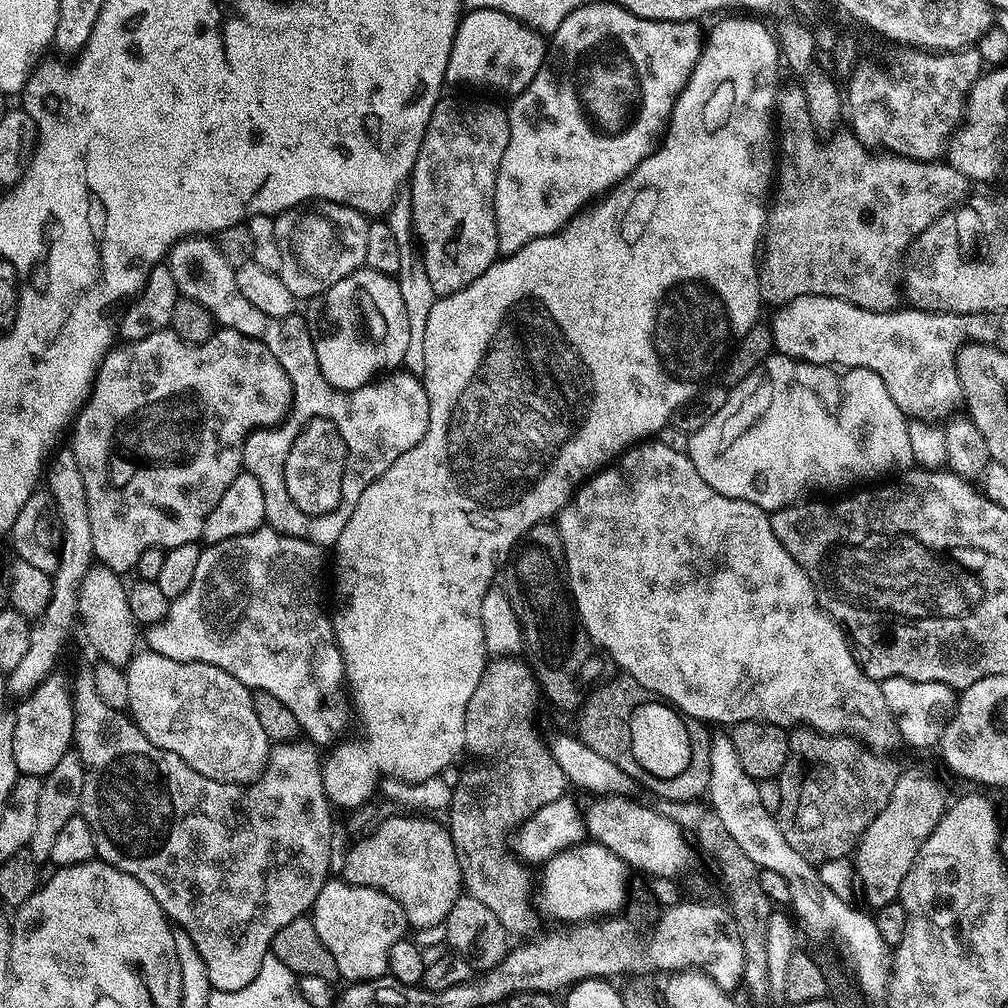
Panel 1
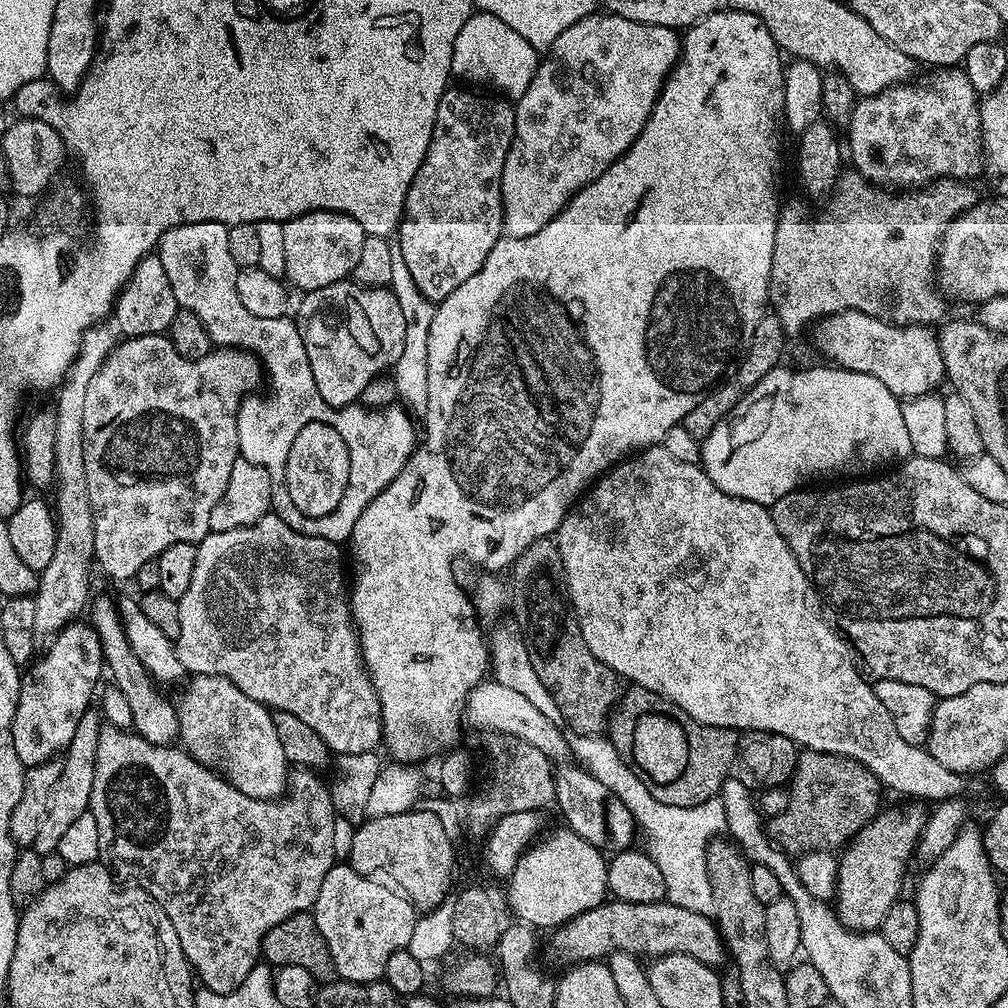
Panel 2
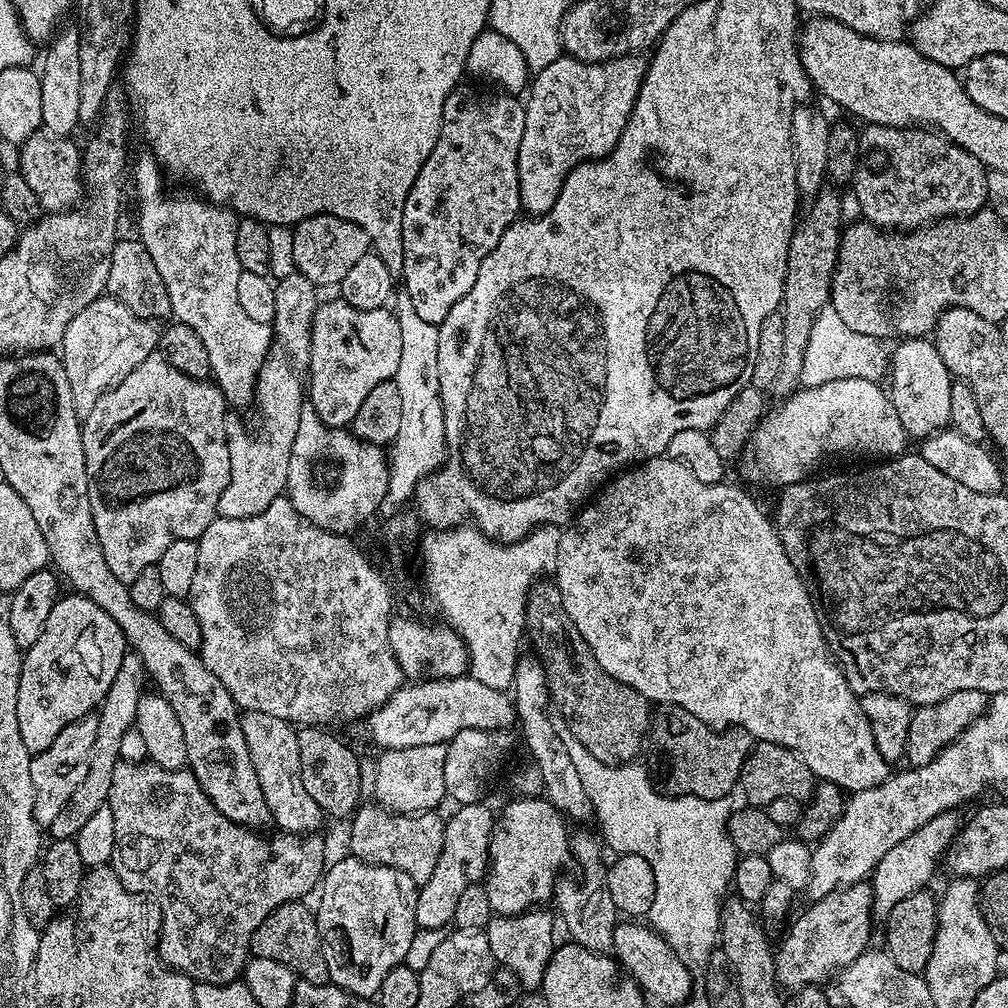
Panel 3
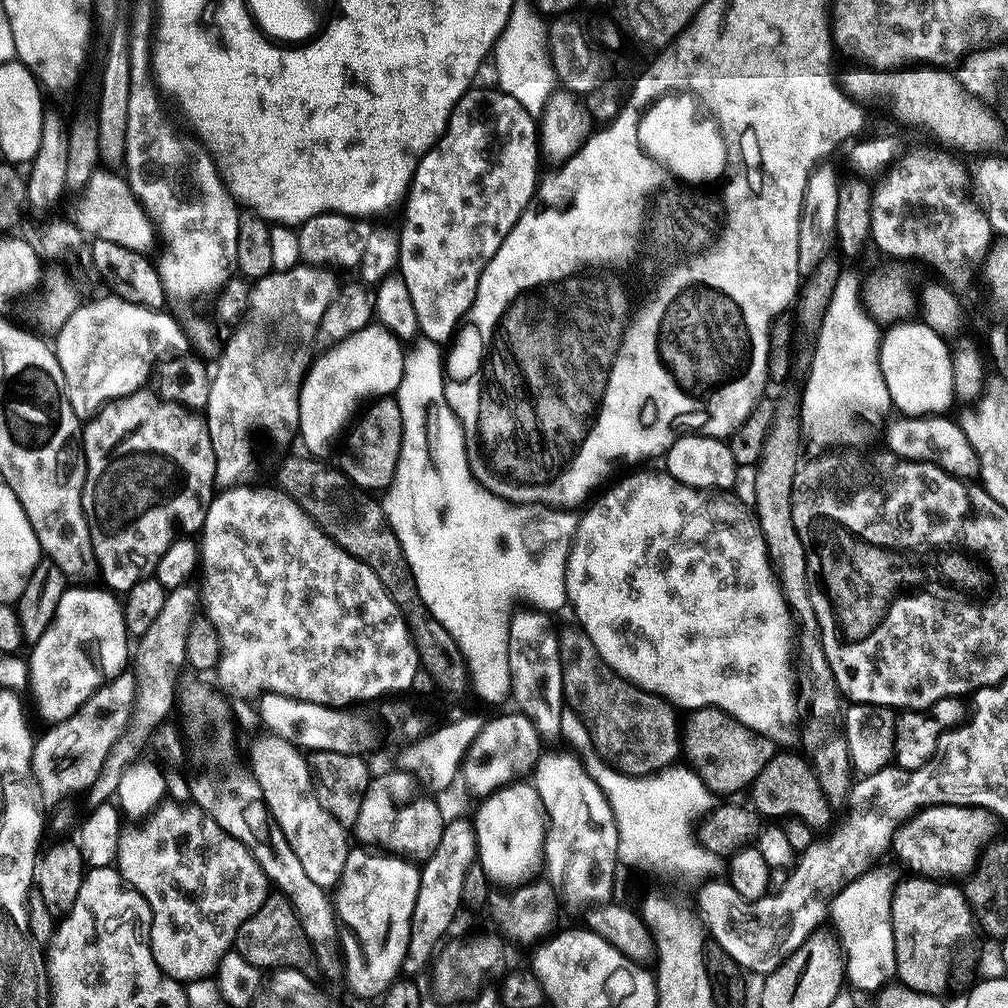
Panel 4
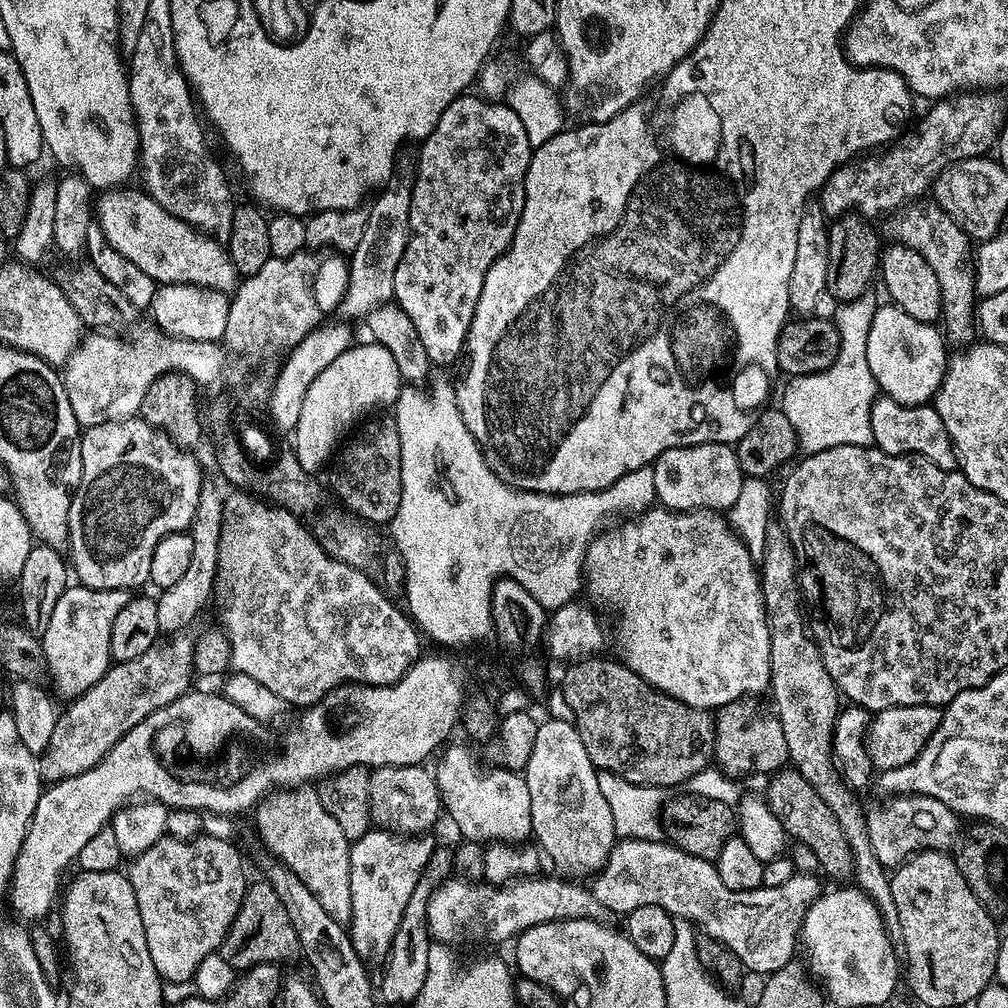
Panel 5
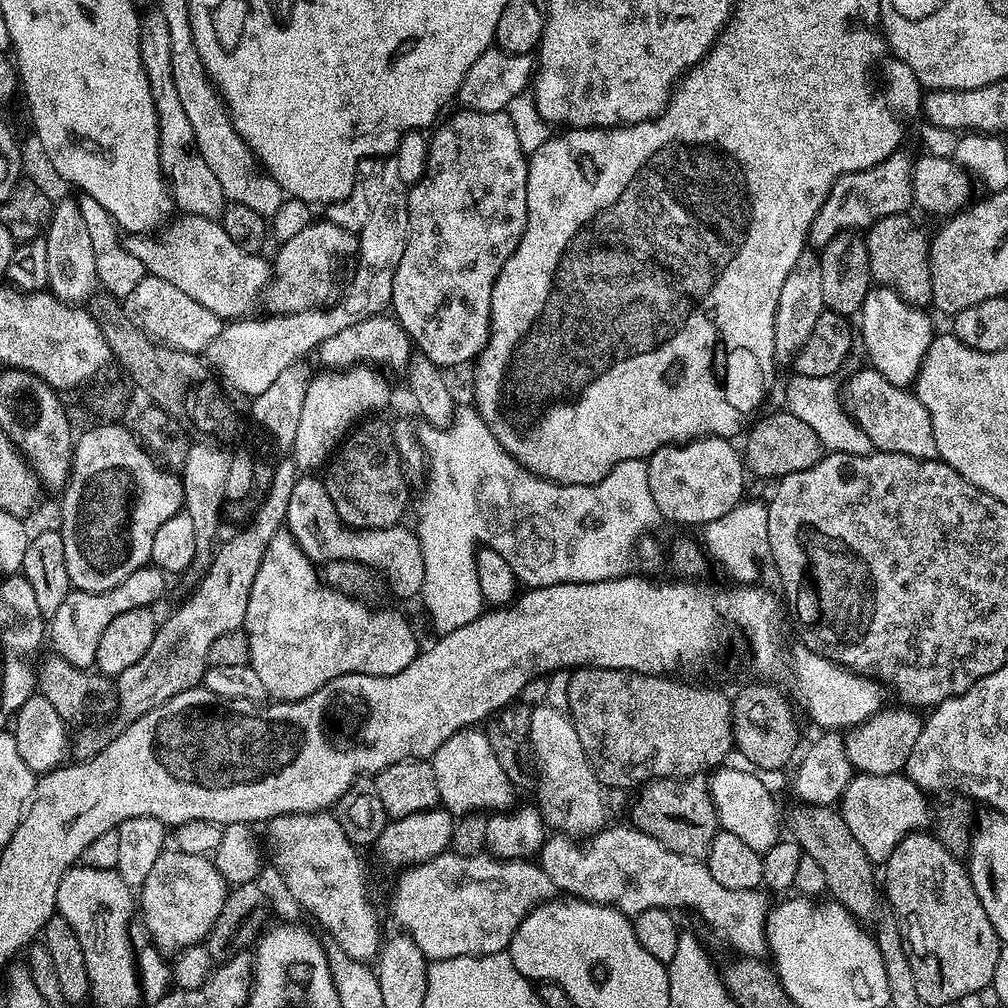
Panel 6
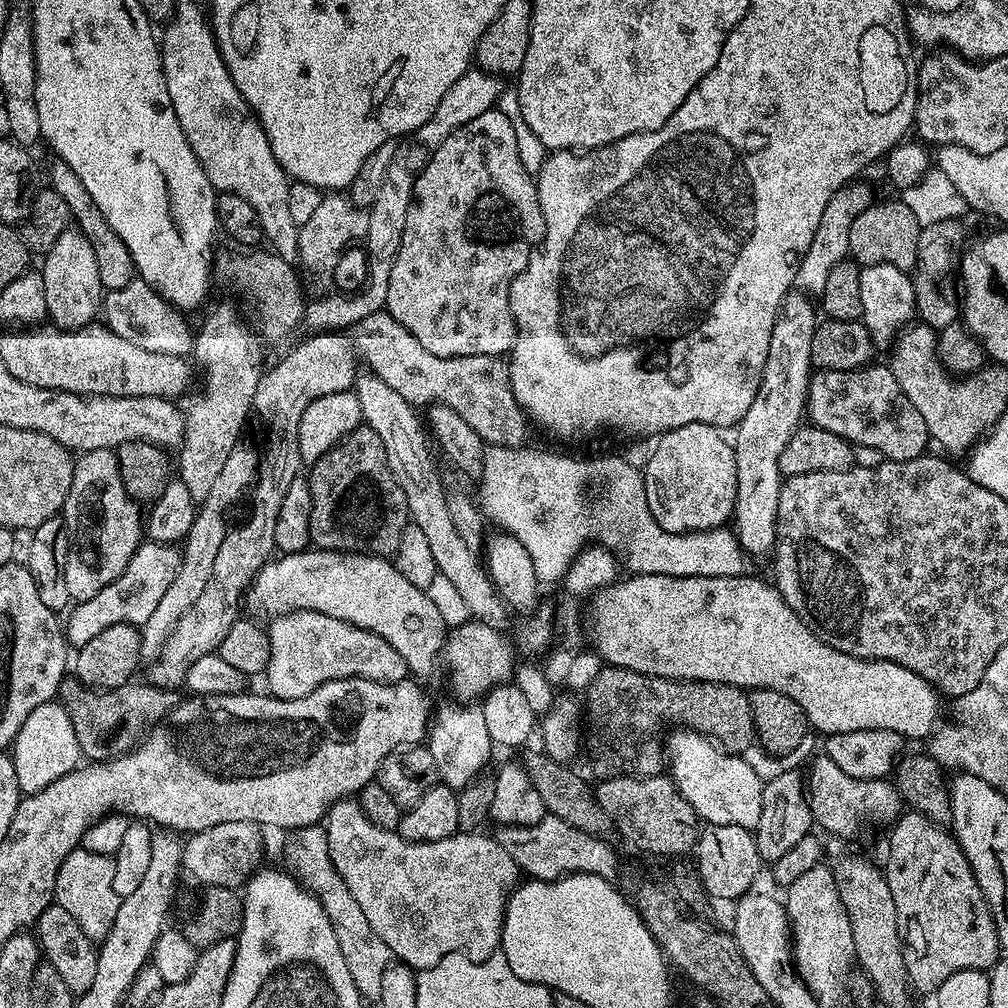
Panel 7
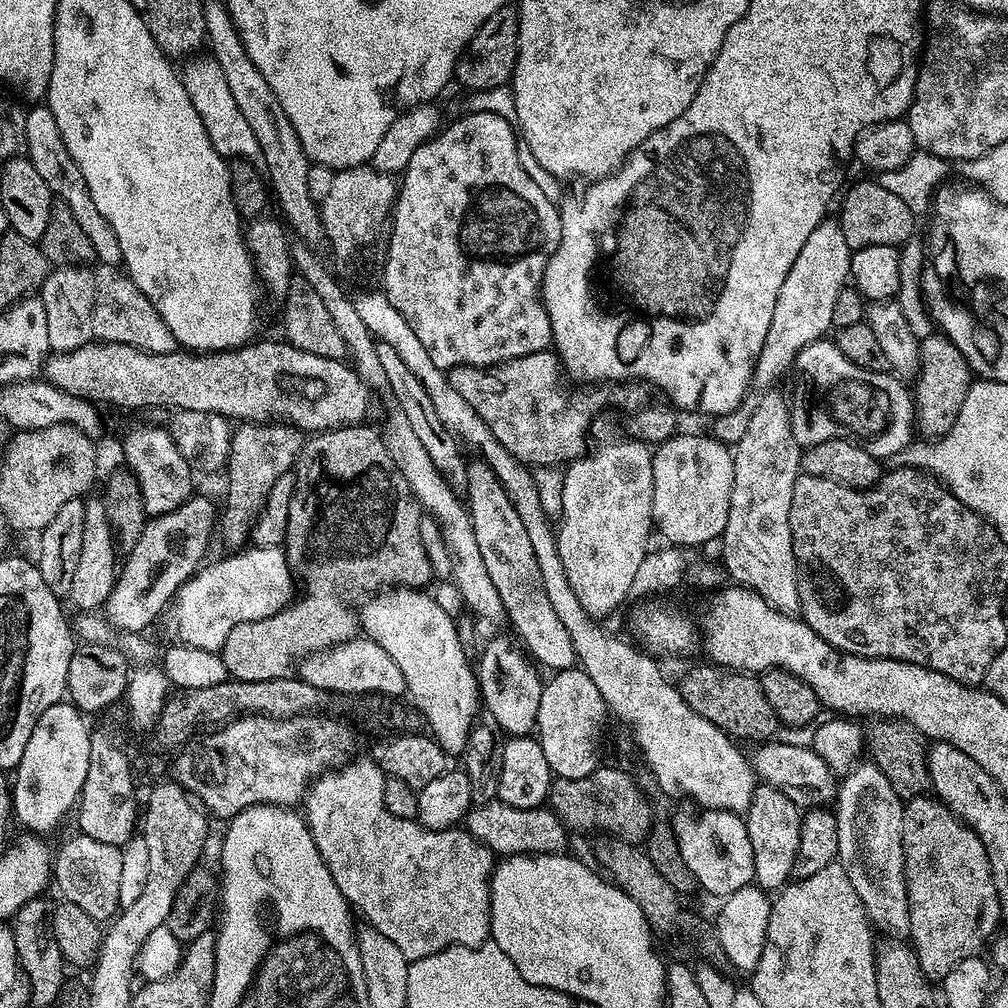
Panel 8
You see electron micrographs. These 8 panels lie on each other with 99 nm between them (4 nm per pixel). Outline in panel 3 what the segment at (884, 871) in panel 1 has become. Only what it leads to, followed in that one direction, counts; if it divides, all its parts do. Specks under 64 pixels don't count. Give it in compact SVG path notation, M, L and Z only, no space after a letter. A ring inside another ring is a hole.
M868 882L851 884L849 888L839 888L828 896L813 899L813 904L793 922L784 945L775 953L776 978L781 989L823 985L831 972L839 973L841 968L857 960L869 947L868 939L872 936L873 899L873 887Z

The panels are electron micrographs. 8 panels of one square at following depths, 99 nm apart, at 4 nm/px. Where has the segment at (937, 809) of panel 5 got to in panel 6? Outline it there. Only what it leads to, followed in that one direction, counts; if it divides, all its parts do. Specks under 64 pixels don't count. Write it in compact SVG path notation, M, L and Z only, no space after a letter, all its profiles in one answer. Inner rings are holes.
M907 774L894 776L853 775L848 781L843 796L838 801L838 811L843 816L850 834L858 838L858 846L866 850L873 865L883 866L890 854L913 832L927 829L930 824L929 797Z

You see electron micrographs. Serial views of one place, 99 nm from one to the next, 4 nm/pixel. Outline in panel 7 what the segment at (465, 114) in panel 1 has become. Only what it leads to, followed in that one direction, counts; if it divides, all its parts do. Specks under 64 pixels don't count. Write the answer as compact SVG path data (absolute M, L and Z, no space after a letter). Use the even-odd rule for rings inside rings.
M496 106L458 127L428 157L428 165L414 176L405 230L390 269L386 310L399 324L406 326L430 354L442 358L503 357L511 353L516 340L516 319L510 310L508 288L512 280L526 270L546 230L536 181L533 173L522 166L522 158L518 158L518 138L514 138L510 118Z

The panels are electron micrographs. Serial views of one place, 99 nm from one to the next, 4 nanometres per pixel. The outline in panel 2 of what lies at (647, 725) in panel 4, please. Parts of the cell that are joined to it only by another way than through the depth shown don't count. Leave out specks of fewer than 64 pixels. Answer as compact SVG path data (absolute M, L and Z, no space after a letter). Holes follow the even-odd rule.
M555 539L530 542L530 546L526 546L526 550L522 550L519 558L510 565L511 572L510 612L512 608L516 615L512 615L514 623L524 636L535 673L553 695L559 710L562 710L562 718L575 735L599 733L622 695L622 680L615 670L590 654L582 638L576 613L566 599L562 554Z

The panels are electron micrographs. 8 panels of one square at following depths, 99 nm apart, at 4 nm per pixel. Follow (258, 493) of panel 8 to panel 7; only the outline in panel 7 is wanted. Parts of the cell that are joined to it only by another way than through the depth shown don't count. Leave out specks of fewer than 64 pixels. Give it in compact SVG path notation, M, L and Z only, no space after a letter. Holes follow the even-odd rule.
M340 330L310 335L312 337L309 340L290 349L273 368L271 365L258 382L252 407L255 415L264 419L264 424L268 427L268 437L259 453L259 468L255 483L250 488L252 509L237 528L232 526L227 529L218 555L214 558L214 570L210 573L210 579L202 589L198 602L194 602L194 606L190 606L190 610L182 614L170 638L166 638L166 646L162 646L158 658L147 665L147 683L158 688L179 689L185 683L190 666L203 655L215 653L222 638L226 638L230 626L234 626L241 615L240 604L242 608L242 601L252 580L277 551L274 525L278 523L278 510L282 510L282 498L286 498L290 482L294 482L294 478L302 472L298 446L298 426L302 422L302 414L306 406L310 406L310 402L326 394L347 392L356 383L356 344L346 335L348 334Z

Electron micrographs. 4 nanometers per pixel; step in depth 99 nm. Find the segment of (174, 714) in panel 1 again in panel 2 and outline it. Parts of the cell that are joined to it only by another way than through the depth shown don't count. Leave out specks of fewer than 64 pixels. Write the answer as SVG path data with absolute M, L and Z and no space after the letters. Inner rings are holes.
M193 675L184 686L180 702L175 705L180 727L178 740L184 751L199 764L207 764L218 770L227 783L233 784L250 798L274 800L283 796L288 787L290 765L286 754L282 754L282 741L278 738L278 730L274 730L272 712L254 698L242 694L234 682L221 676Z

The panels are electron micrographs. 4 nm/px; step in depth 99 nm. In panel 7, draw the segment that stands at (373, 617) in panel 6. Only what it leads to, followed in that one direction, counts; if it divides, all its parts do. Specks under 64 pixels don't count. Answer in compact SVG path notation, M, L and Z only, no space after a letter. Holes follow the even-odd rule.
M301 608L271 617L267 625L268 676L267 691L279 700L302 698L318 686L335 680L357 676L383 684L396 684L409 675L406 662L386 638L345 620L330 618L330 614Z

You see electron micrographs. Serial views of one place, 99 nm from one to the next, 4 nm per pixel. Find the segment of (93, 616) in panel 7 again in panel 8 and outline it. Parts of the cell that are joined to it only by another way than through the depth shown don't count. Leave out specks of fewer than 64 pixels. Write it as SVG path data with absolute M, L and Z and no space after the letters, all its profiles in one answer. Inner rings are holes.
M193 494L178 510L170 510L170 514L153 516L144 525L142 538L134 546L134 550L126 553L125 562L119 569L116 584L102 609L103 615L113 628L121 632L143 633L159 616L165 615L166 609L176 599L176 592L191 576L196 575L205 563L204 555L208 552L208 539L214 536L214 525L218 520L218 508L211 504L204 496Z

